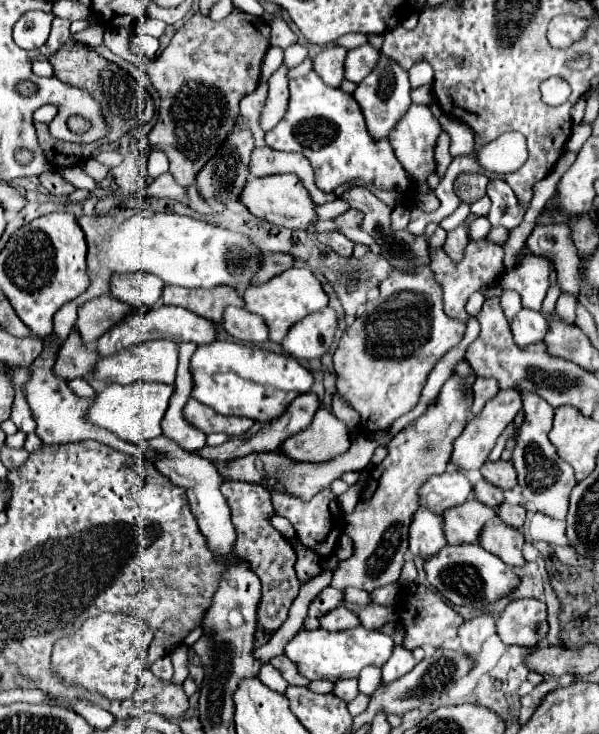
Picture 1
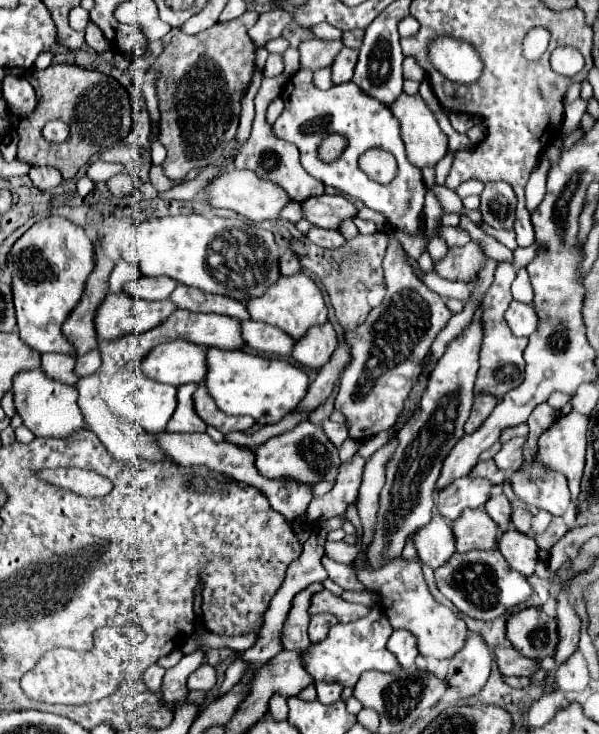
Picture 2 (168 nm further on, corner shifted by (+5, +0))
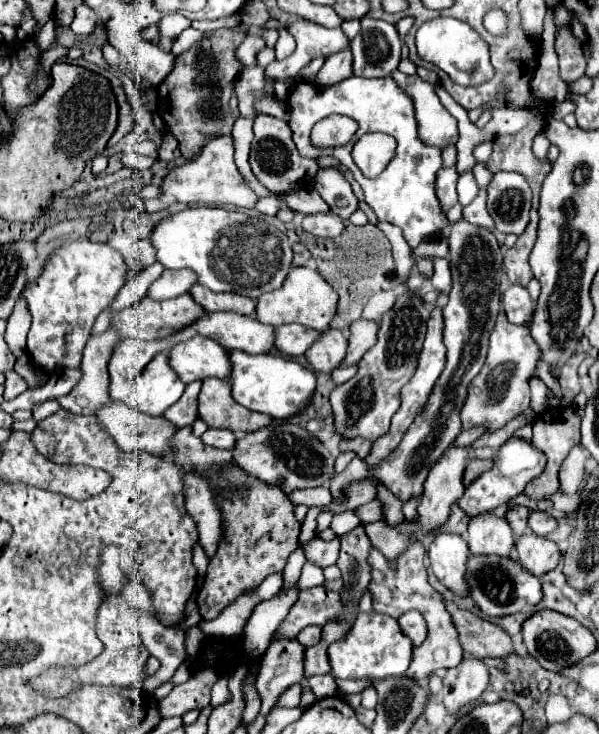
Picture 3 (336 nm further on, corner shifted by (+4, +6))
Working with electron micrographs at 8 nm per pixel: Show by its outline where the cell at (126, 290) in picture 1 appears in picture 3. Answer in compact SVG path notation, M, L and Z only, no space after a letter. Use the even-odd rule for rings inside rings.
M166 269L162 273L160 279L156 279L150 289L148 289L148 297L154 301L164 301L164 299L174 299L184 295L186 291L192 289L192 285L198 281L196 273L192 273L190 269Z

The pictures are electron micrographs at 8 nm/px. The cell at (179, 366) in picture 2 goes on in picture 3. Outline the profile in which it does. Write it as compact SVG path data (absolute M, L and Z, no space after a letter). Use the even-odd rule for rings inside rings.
M196 335L188 341L180 341L178 345L174 345L170 355L170 367L184 383L204 381L208 377L228 379L228 353L230 351L226 351L214 339Z

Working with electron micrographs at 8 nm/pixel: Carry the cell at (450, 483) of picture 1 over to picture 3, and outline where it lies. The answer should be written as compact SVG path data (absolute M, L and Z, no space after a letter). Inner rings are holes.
M510 437L500 449L498 455L494 457L494 467L486 473L482 473L474 483L470 483L464 491L464 497L458 501L458 505L470 515L480 515L486 511L494 511L500 505L510 503L516 495L524 491L524 487L536 479L544 471L546 459L544 453L540 453L530 441L520 439L520 437Z

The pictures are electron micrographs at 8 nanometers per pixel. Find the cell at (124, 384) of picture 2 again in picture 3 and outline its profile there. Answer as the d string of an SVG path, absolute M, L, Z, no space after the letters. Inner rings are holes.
M160 351L138 377L126 405L146 415L160 417L182 397L184 387L186 385L180 381L180 377L176 377L176 373L172 373L172 367L168 365L168 351Z

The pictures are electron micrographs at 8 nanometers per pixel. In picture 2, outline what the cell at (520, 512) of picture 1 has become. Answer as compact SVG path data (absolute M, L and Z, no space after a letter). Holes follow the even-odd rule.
M515 507L513 513L511 513L511 523L517 531L521 533L527 533L529 531L529 521L531 521L531 511L527 509L521 509L521 507Z

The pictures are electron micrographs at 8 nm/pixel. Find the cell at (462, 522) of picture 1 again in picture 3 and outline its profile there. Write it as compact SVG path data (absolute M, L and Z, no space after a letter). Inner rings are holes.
M482 513L470 519L468 547L472 555L500 555L510 557L514 549L514 535L504 517Z

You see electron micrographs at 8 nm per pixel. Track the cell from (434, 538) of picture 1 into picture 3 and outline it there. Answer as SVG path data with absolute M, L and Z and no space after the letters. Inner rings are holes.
M438 533L430 545L428 559L438 581L458 597L470 597L466 581L466 561L470 549L464 537L454 533Z

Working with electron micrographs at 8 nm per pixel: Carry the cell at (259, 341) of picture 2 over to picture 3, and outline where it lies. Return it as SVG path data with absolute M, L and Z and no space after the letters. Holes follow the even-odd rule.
M280 325L276 327L276 347L284 355L298 357L304 355L320 335L320 331L308 329L306 325Z

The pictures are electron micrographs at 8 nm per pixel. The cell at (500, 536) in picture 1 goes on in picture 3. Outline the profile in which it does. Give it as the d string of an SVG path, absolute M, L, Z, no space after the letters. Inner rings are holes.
M524 533L524 537L516 541L516 551L524 569L534 573L536 577L542 577L544 573L556 569L562 561L560 547L554 541L538 537L534 533Z

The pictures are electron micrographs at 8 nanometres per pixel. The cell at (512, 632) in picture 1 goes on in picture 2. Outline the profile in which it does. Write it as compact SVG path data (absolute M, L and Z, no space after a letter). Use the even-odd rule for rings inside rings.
M527 607L507 617L505 635L511 645L531 659L553 657L557 645L557 625L539 607Z

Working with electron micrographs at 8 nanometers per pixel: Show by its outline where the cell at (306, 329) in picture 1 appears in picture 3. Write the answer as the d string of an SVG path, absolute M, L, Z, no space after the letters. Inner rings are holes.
M330 329L306 351L306 359L316 373L330 375L344 361L346 349L348 339L344 337L344 333L338 329Z

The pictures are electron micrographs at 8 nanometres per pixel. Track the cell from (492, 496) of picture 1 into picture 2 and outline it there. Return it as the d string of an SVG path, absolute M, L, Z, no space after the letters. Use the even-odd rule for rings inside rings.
M495 493L491 495L491 499L487 499L485 503L485 511L489 513L489 517L499 523L501 529L507 527L509 523L509 515L511 515L511 503L507 501L507 497L503 493Z

